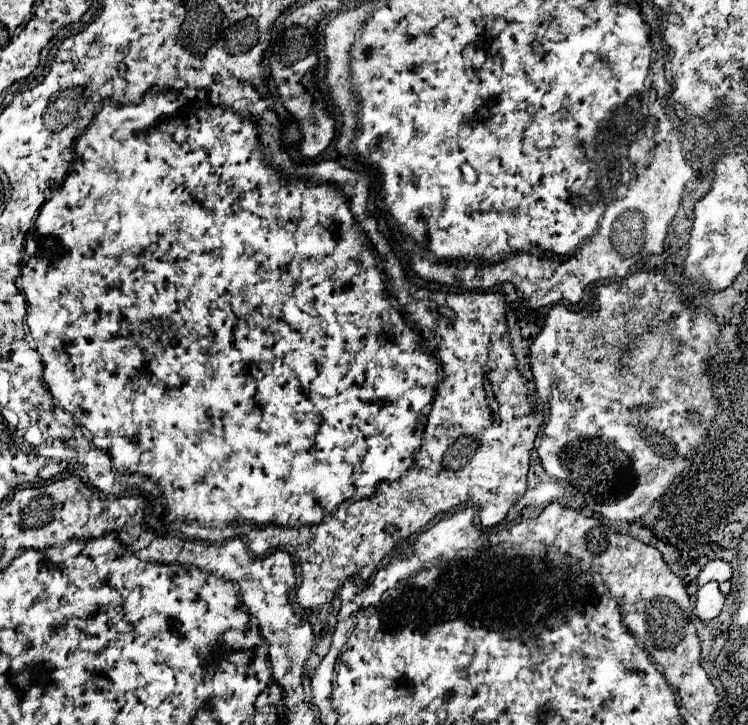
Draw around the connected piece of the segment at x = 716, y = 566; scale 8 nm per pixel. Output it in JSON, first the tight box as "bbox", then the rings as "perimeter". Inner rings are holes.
{"bbox":[698,560,732,594],"perimeter":[[[712,560],[712,562],[708,562],[708,564],[704,566],[704,570],[700,572],[698,584],[702,586],[702,584],[714,580],[714,582],[720,584],[720,590],[722,590],[724,594],[728,594],[728,592],[732,590],[730,578],[732,578],[732,566],[730,566],[730,562],[726,562],[726,560]]]}

